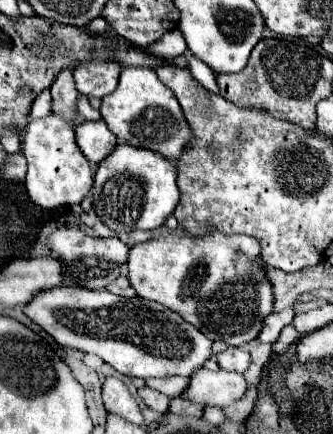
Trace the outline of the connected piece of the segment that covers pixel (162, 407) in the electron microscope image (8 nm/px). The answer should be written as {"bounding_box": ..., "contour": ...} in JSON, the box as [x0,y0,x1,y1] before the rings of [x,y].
{"bounding_box":[137,387,169,413],"contour":[[[143,387],[137,393],[141,395],[141,399],[145,401],[147,407],[151,407],[151,409],[155,409],[159,413],[169,411],[169,397],[167,395],[163,395],[163,393],[155,391],[155,389],[149,389],[149,387]]]}

